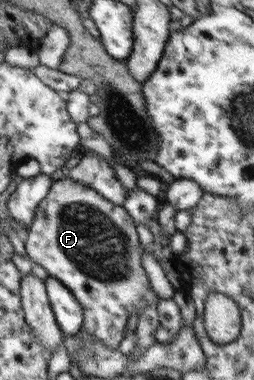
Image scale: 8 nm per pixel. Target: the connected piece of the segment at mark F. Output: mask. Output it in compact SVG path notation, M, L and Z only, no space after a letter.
M71 177L54 181L45 199L41 200L28 231L24 238L27 255L34 264L44 267L49 276L59 278L68 287L81 304L84 316L82 329L101 340L106 347L117 351L129 319L139 317L147 307L160 301L141 266L143 249L134 219L123 206L114 205L88 185Z

